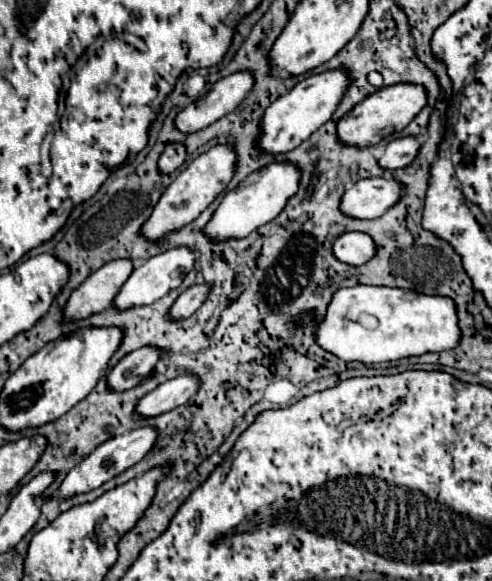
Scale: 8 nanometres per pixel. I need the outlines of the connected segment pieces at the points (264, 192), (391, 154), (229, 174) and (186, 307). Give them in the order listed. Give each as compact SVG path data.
M275 161L275 163L269 163L269 165L253 171L233 191L229 191L225 195L225 199L217 207L213 219L205 227L207 237L211 241L247 237L251 231L273 221L283 211L287 201L297 193L299 181L301 181L301 169L289 161Z
M405 135L405 137L393 139L385 147L385 153L379 159L379 165L383 165L383 169L389 169L389 171L399 169L399 167L407 167L413 163L419 149L421 149L421 141L415 135Z
M215 145L209 151L201 153L197 159L189 163L185 171L179 173L179 177L165 189L163 197L155 205L151 217L143 225L143 235L151 237L151 241L157 241L165 237L171 231L177 231L197 219L213 201L215 197L225 191L227 183L233 179L237 169L237 153L231 145Z
M199 283L199 285L189 287L185 293L179 295L175 305L171 307L171 317L173 319L191 317L205 303L205 299L209 297L209 291L211 291L211 287L207 283Z

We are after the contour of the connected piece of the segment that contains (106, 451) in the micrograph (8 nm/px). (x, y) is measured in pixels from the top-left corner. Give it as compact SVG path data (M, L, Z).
M139 427L139 429L127 431L127 433L119 435L119 437L113 437L113 439L109 439L109 441L101 443L83 463L75 465L75 467L67 473L67 477L65 477L65 481L61 483L61 489L59 489L61 495L63 495L63 497L71 497L71 495L77 495L77 493L87 493L87 491L99 487L99 485L103 485L105 481L117 477L117 475L123 473L125 469L133 467L135 463L139 463L139 461L151 451L151 447L153 447L155 441L157 441L157 435L159 435L159 431L157 431L155 427Z

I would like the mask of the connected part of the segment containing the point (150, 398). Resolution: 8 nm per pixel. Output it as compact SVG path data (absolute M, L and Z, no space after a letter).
M187 373L187 375L175 377L171 381L165 381L157 389L147 393L139 401L135 411L143 417L155 417L159 413L167 413L167 411L187 403L197 393L199 385L201 385L201 381L193 373Z

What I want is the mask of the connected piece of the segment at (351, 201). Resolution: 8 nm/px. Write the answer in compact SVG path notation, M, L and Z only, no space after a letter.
M371 177L353 183L351 189L345 191L341 209L349 217L359 219L375 219L381 217L387 209L391 209L403 191L403 183L389 177Z

